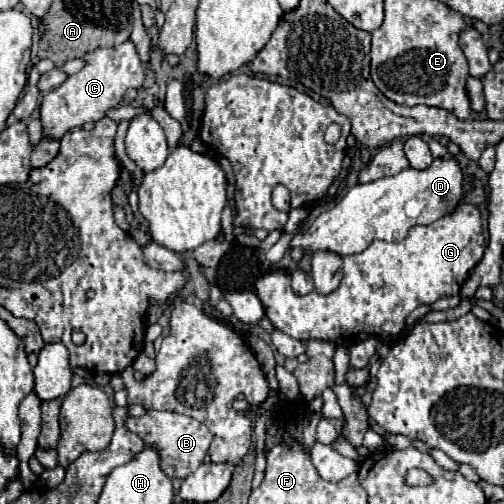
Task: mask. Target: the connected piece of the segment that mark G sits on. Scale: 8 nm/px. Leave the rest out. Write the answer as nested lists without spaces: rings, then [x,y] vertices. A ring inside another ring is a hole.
[[[461,205],[457,213],[443,217],[427,227],[413,227],[409,237],[401,243],[387,243],[387,241],[373,241],[363,253],[345,257],[345,275],[341,285],[329,293],[321,295],[311,291],[307,295],[297,295],[291,289],[291,277],[285,271],[267,271],[255,283],[255,293],[265,307],[267,319],[273,323],[275,329],[307,341],[307,339],[321,339],[341,347],[351,347],[359,341],[359,333],[373,335],[373,337],[397,337],[405,329],[405,319],[423,303],[435,303],[443,297],[460,294],[461,285],[467,281],[471,269],[481,261],[485,253],[485,235],[481,213],[475,205]]]

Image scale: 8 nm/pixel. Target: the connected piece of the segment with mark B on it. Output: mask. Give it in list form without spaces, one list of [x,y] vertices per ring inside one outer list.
[[[147,411],[143,417],[127,417],[125,427],[131,433],[137,433],[145,443],[155,443],[159,447],[161,467],[165,469],[165,475],[171,479],[185,479],[191,471],[195,471],[203,463],[213,441],[211,431],[203,423],[199,423],[193,417],[171,411]]]

